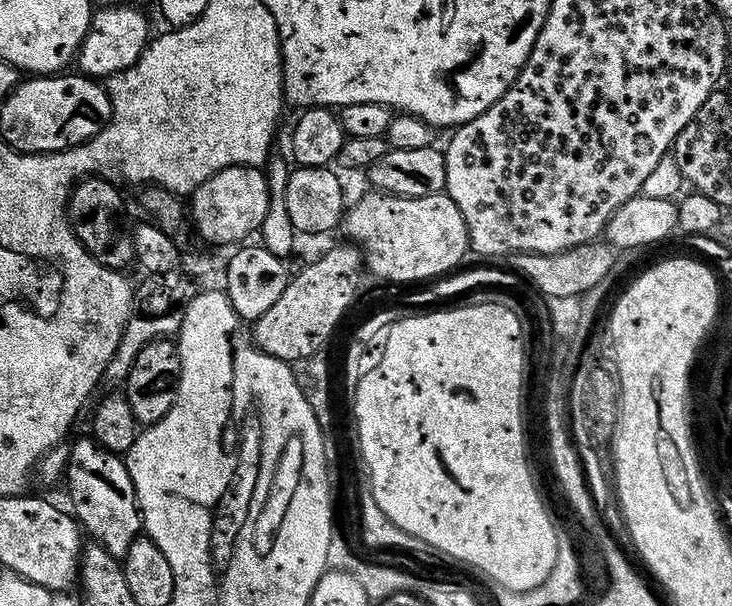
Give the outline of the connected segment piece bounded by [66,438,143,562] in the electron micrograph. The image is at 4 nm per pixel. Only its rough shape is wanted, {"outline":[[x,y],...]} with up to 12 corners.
{"outline":[[73,443],[66,470],[72,512],[113,561],[143,533],[139,505],[82,463]]}

